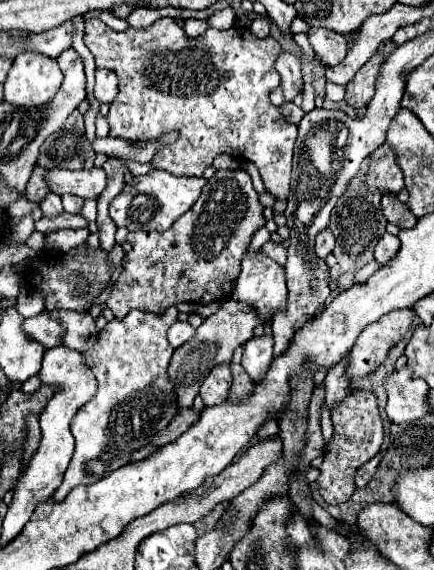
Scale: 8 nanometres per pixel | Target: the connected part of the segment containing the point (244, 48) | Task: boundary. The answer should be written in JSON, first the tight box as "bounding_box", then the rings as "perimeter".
{"bounding_box":[85,17,297,201],"perimeter":[[[163,17],[145,29],[129,27],[123,33],[109,29],[101,19],[85,19],[85,45],[95,57],[97,69],[109,69],[119,77],[119,93],[109,107],[109,137],[127,141],[157,141],[165,133],[179,133],[173,145],[157,149],[153,169],[169,171],[177,177],[201,177],[213,163],[215,155],[228,153],[238,160],[253,161],[261,173],[265,189],[277,199],[287,201],[291,189],[291,157],[297,141],[297,125],[283,121],[279,107],[269,103],[269,93],[279,87],[275,61],[281,45],[275,37],[255,37],[247,27],[231,27],[227,31],[207,29],[203,35],[189,39],[175,19]]]}

